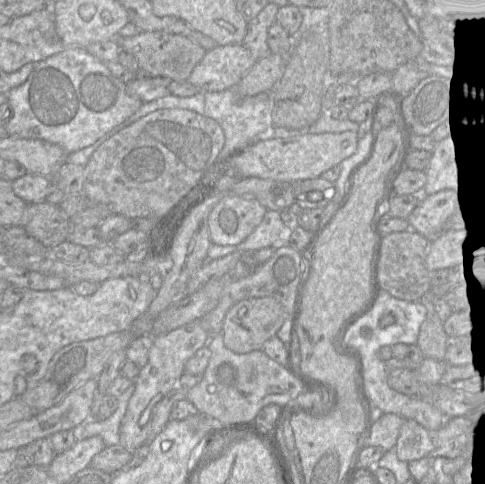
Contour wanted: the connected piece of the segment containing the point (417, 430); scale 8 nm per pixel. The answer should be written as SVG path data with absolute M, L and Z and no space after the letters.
M412 419L401 426L394 451L400 461L410 462L427 457L435 448L432 434Z

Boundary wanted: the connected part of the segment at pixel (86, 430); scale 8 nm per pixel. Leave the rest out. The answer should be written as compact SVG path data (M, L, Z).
M132 384L118 397L118 407L109 418L105 420L89 419L79 428L73 429L76 431L76 441L99 436L106 446L118 445L120 443L120 425L134 391L135 385Z

